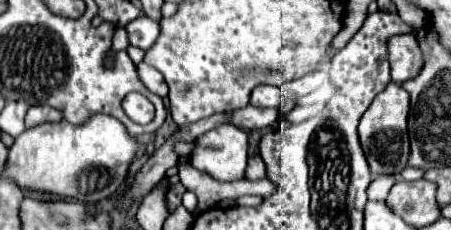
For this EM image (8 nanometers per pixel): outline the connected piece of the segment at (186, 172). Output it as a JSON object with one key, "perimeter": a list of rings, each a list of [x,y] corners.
{"perimeter":[[[181,157],[177,167],[179,167],[181,183],[197,195],[199,211],[211,209],[221,199],[237,199],[243,195],[259,195],[259,197],[267,199],[267,197],[271,197],[271,193],[275,193],[275,183],[271,179],[259,179],[259,181],[241,179],[241,181],[233,181],[233,183],[217,181],[211,175],[195,169],[191,165],[189,157]]]}

